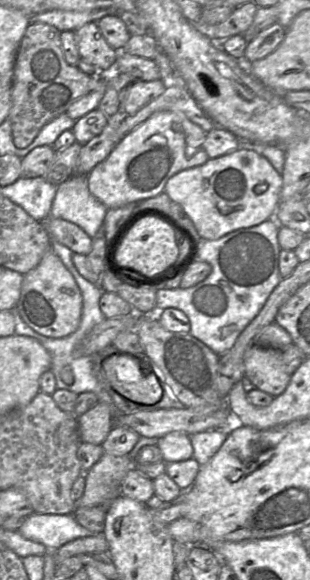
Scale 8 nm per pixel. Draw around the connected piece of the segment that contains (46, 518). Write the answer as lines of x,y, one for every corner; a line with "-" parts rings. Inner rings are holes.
32,513
25,518
18,531
26,539
43,544
49,551
56,551
75,539
94,536
78,523
73,514

